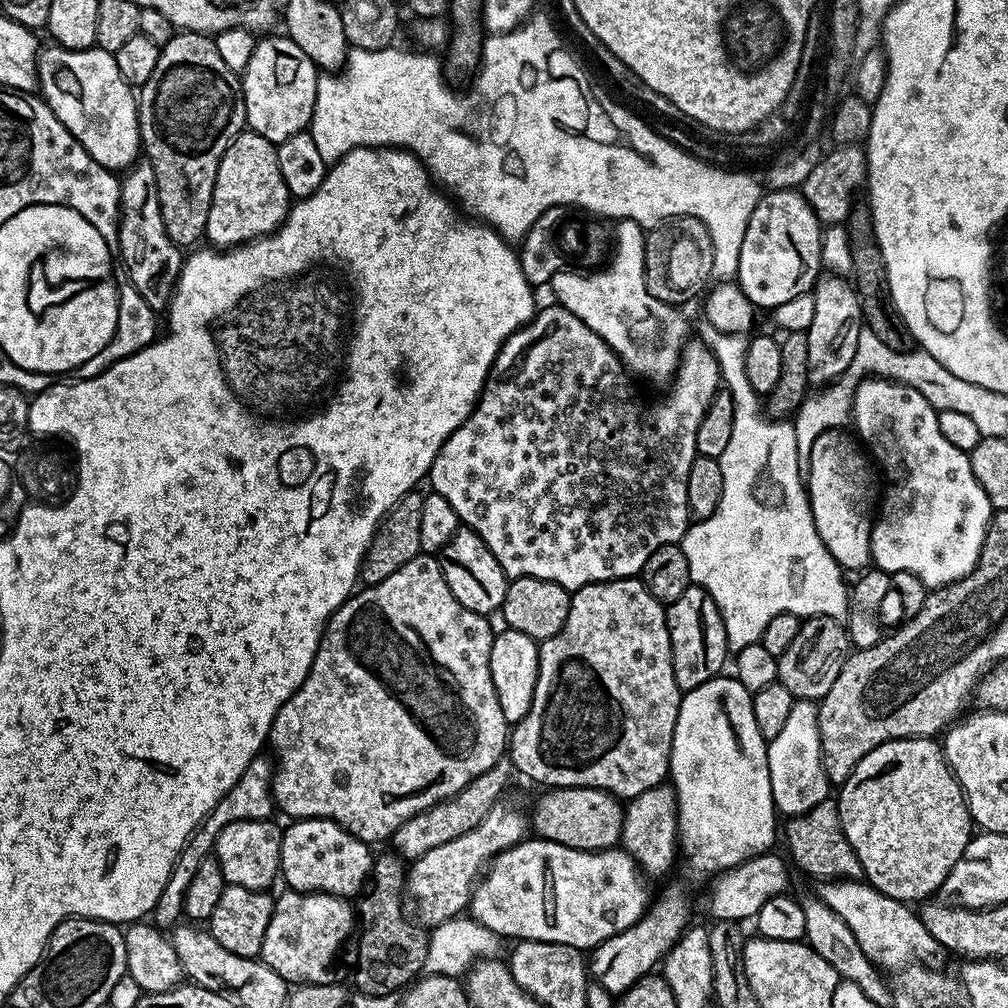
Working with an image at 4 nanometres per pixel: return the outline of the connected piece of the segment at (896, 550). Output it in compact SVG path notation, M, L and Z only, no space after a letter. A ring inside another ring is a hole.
M865 378L861 380L859 386L856 387L856 393L852 399L852 415L850 420L853 425L856 423L856 428L854 427L855 435L859 437L863 447L870 453L871 459L878 465L882 476L882 471L884 471L884 476L888 479L888 492L892 495L886 497L885 500L883 497L882 503L879 505L872 521L872 537L870 538L871 563L877 569L889 574L894 572L914 574L914 578L921 580L925 588L929 590L942 588L946 584L952 584L955 580L962 579L978 562L980 551L982 550L982 542L986 538L988 524L992 521L994 515L990 498L986 498L986 490L982 490L982 486L978 486L978 478L974 478L974 470L970 466L968 453L958 450L958 446L950 443L943 436L942 430L938 430L938 413L935 408L930 406L930 402L926 402L926 398L922 398L922 394L918 394L918 390L893 380L885 380L883 378Z

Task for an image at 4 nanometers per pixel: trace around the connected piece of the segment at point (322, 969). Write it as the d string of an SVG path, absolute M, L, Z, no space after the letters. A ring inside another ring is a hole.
M284 890L280 897L275 897L259 959L292 986L333 983L332 959L344 939L354 932L354 908L348 904L351 903L345 897L325 892Z

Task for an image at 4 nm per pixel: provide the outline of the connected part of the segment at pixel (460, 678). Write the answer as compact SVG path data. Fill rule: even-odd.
M421 554L410 558L410 562L406 562L406 566L402 566L402 570L394 570L394 574L390 574L390 578L386 578L383 582L378 582L377 584L361 587L359 591L349 596L342 607L328 619L328 624L320 636L320 645L316 651L316 657L302 682L302 686L278 710L278 714L272 723L272 729L268 732L267 743L270 745L270 748L272 744L273 753L271 752L271 755L274 757L272 799L275 807L279 811L281 808L288 815L288 818L292 820L333 820L335 824L342 825L346 831L357 836L359 840L363 840L365 844L376 846L379 840L387 841L391 838L398 830L398 826L402 826L402 822L414 818L414 814L422 814L430 806L458 795L467 784L474 782L474 778L478 778L478 774L486 774L486 770L490 770L490 766L494 766L494 762L498 762L505 755L506 749L510 744L510 725L508 725L506 718L502 714L502 706L498 706L498 694L494 690L494 682L490 678L490 646L492 645L492 637L493 632L489 624L489 617L480 616L474 610L466 610L466 606L462 606L462 602L458 602L458 598L454 598L454 594L450 594L450 586L446 586L446 578L442 574L442 566L439 559L432 554Z

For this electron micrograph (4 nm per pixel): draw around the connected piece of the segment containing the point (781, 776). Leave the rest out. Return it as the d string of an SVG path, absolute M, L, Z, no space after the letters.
M810 700L793 703L778 738L768 741L768 765L770 766L770 786L781 817L791 818L814 810L818 802L829 799L830 781L824 772L824 755L820 746L817 705Z

